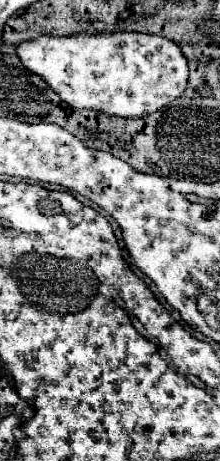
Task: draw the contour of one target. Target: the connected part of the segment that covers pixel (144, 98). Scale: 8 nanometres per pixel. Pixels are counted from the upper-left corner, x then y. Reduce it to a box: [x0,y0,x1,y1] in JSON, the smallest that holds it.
[16,32,188,116]

